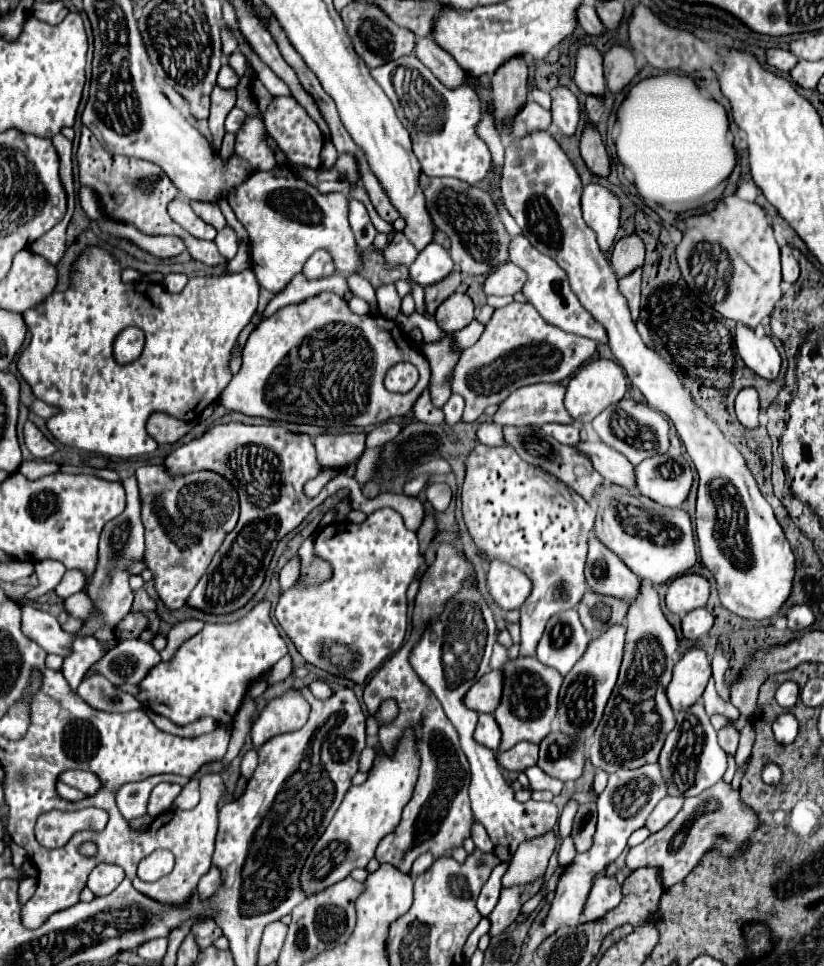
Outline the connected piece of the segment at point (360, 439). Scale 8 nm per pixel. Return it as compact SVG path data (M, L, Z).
M322 433L316 437L316 453L322 469L340 469L344 471L352 461L360 457L360 451L366 447L364 433Z

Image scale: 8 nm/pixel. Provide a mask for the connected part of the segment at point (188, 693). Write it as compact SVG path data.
M260 601L240 621L208 623L198 635L186 639L170 661L160 661L138 683L136 699L176 725L212 717L218 725L232 727L250 685L260 681L286 653L288 647L270 621L270 603Z

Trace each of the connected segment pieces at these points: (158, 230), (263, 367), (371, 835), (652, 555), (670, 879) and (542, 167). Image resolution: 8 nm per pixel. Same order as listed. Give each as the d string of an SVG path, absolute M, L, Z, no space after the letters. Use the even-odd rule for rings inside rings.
M82 127L76 161L78 161L80 183L92 187L98 193L102 211L106 211L110 217L114 215L114 219L122 221L122 223L132 221L140 231L144 231L148 235L178 235L186 243L186 249L192 255L192 259L204 263L204 265L210 265L210 267L226 265L226 259L220 255L214 241L196 239L188 231L184 231L176 221L170 219L168 203L172 199L180 197L180 191L158 165L136 159L136 157L124 157L124 155L110 153L108 149L104 149L100 145L100 141L92 135L92 131L88 127Z
M324 293L304 303L282 307L272 319L264 319L250 333L242 353L242 369L222 391L220 403L232 411L288 423L370 427L390 417L406 415L428 387L428 381L428 359L414 349L412 341L398 331L394 321L354 315L342 297ZM402 339L404 347L398 343ZM400 361L412 363L420 379L408 393L390 393L384 387L384 377ZM316 391L324 391L324 395L318 397Z
M406 731L406 735L400 739L396 747L396 753L392 757L376 757L368 779L362 785L354 785L348 789L334 819L326 827L324 835L316 841L312 853L308 855L300 871L300 887L308 897L342 881L354 869L368 865L368 861L374 857L380 839L392 833L394 827L400 823L402 809L410 801L414 791L418 765L420 763L416 755L414 735L412 731Z
M602 483L594 493L594 501L598 505L594 523L596 539L616 553L640 579L660 585L668 579L684 575L696 565L698 553L694 533L690 517L684 509L660 507L656 501L644 495L632 495L626 487L614 483ZM620 523L634 523L634 535L626 533L624 525ZM636 533L644 533L644 537L638 537Z
M720 779L710 789L702 791L696 797L688 797L676 817L662 827L660 831L652 833L644 843L630 847L626 855L626 867L660 867L664 889L684 881L684 877L702 861L702 857L710 851L720 851L724 857L738 857L746 851L750 843L750 835L758 829L760 819L756 811L742 803L740 791L732 789L730 783Z
M532 131L506 145L502 167L502 199L506 209L526 239L566 271L582 307L604 325L616 361L624 367L632 385L642 391L648 405L670 417L698 471L696 535L702 561L716 577L722 605L746 619L770 617L780 609L792 589L794 555L788 539L772 507L762 497L742 453L702 407L694 403L678 371L640 339L628 301L618 289L618 277L600 251L594 231L582 219L580 195L580 175L548 131Z

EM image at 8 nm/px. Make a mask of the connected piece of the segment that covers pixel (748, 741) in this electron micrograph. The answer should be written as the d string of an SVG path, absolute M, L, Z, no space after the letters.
M746 723L744 729L740 731L740 745L738 745L738 751L736 751L736 767L742 765L742 761L750 755L752 751L752 745L754 745L754 739L756 739L756 731L752 727L752 723Z

